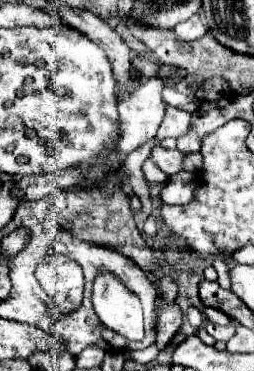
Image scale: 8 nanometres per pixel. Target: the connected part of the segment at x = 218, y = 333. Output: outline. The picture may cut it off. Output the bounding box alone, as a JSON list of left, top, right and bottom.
[206,319,236,341]

